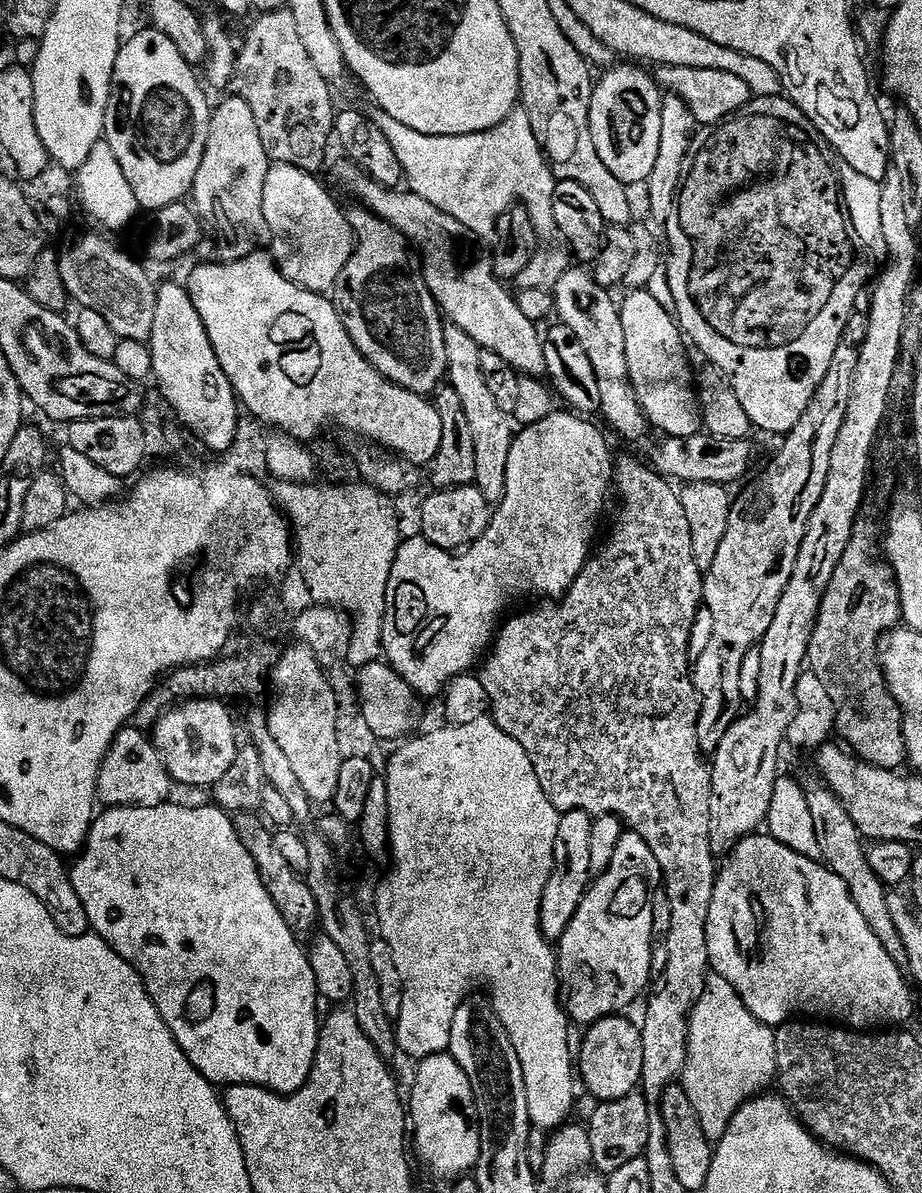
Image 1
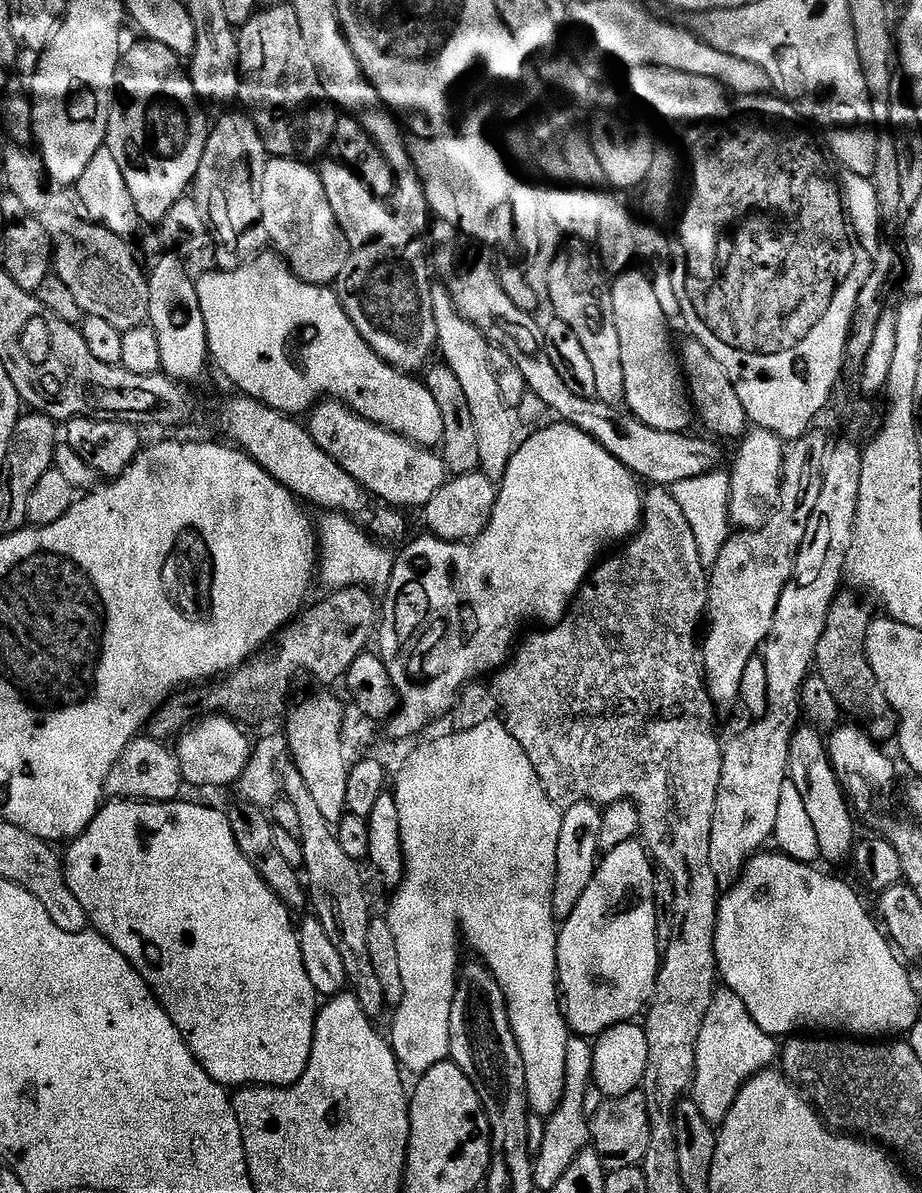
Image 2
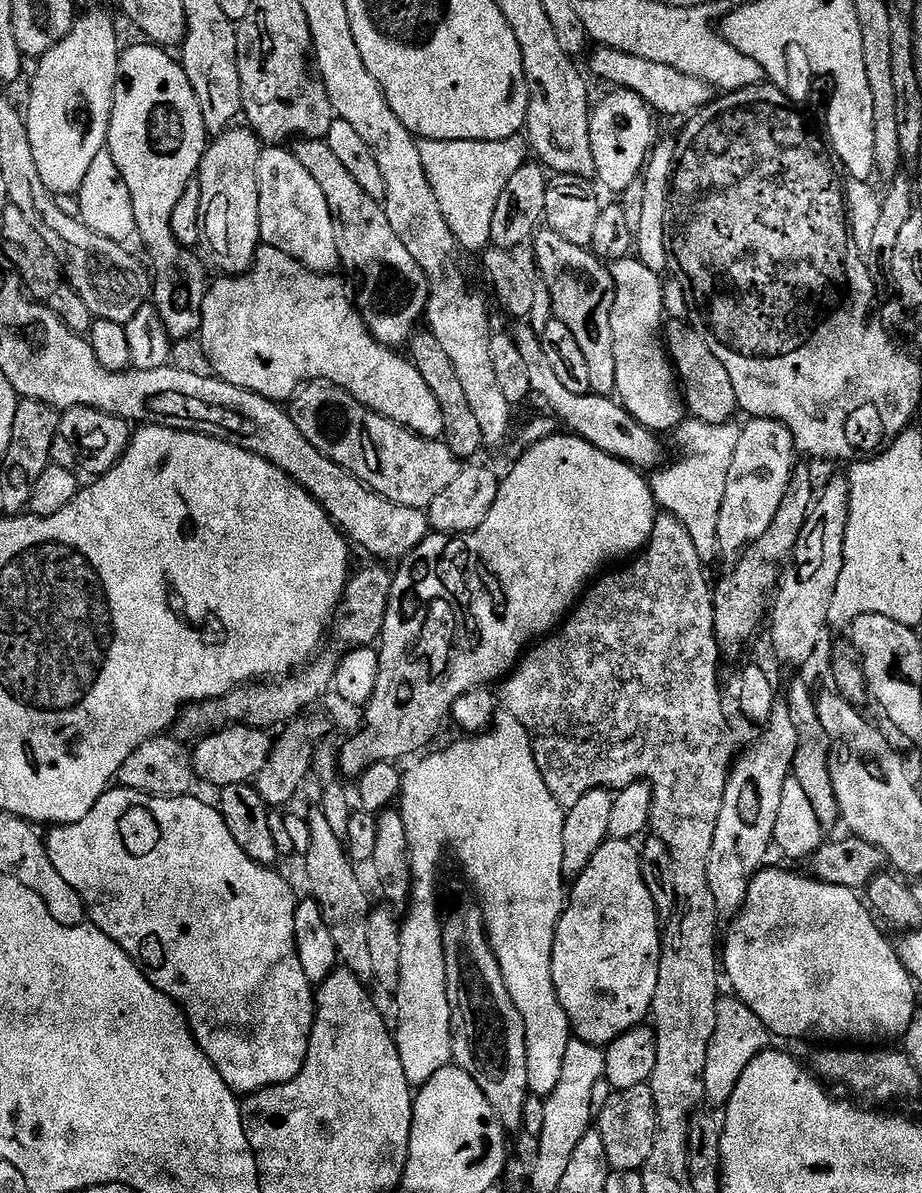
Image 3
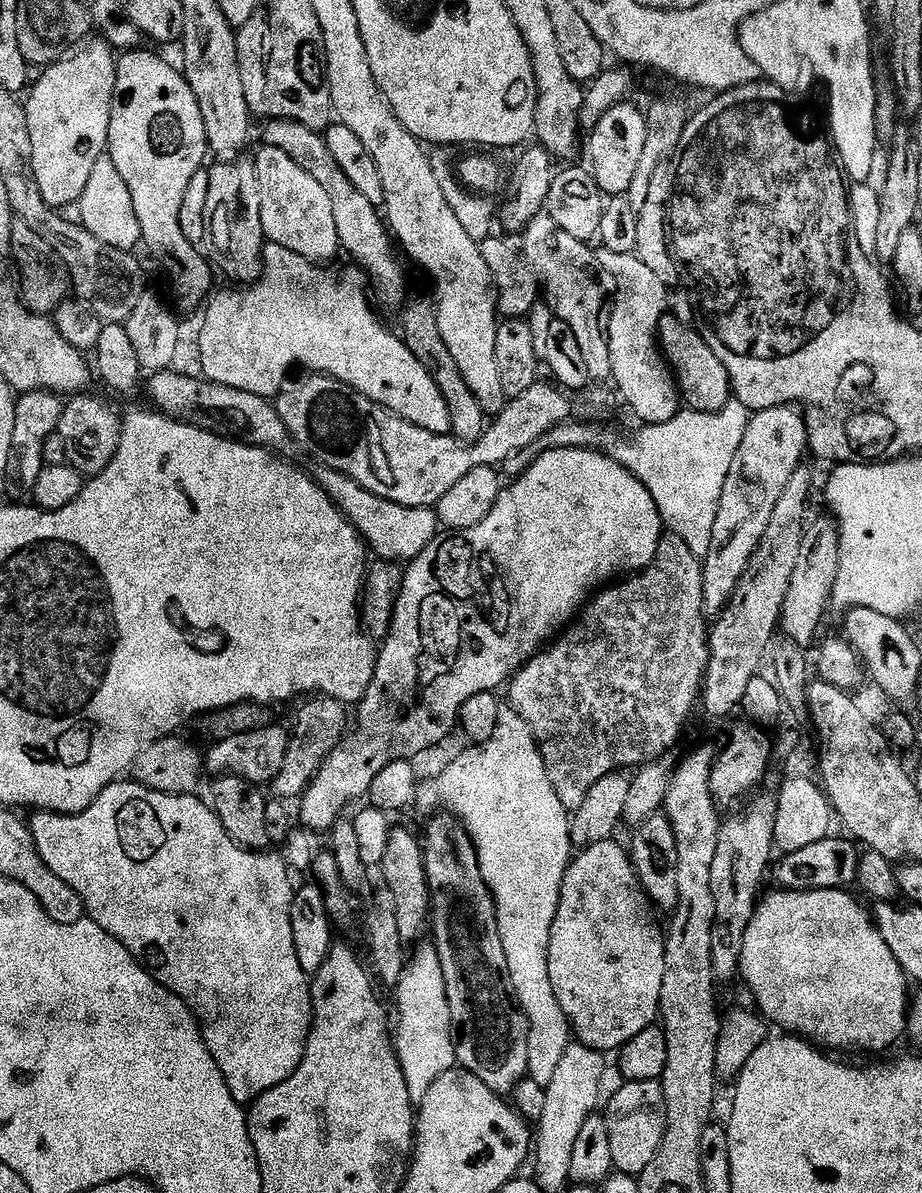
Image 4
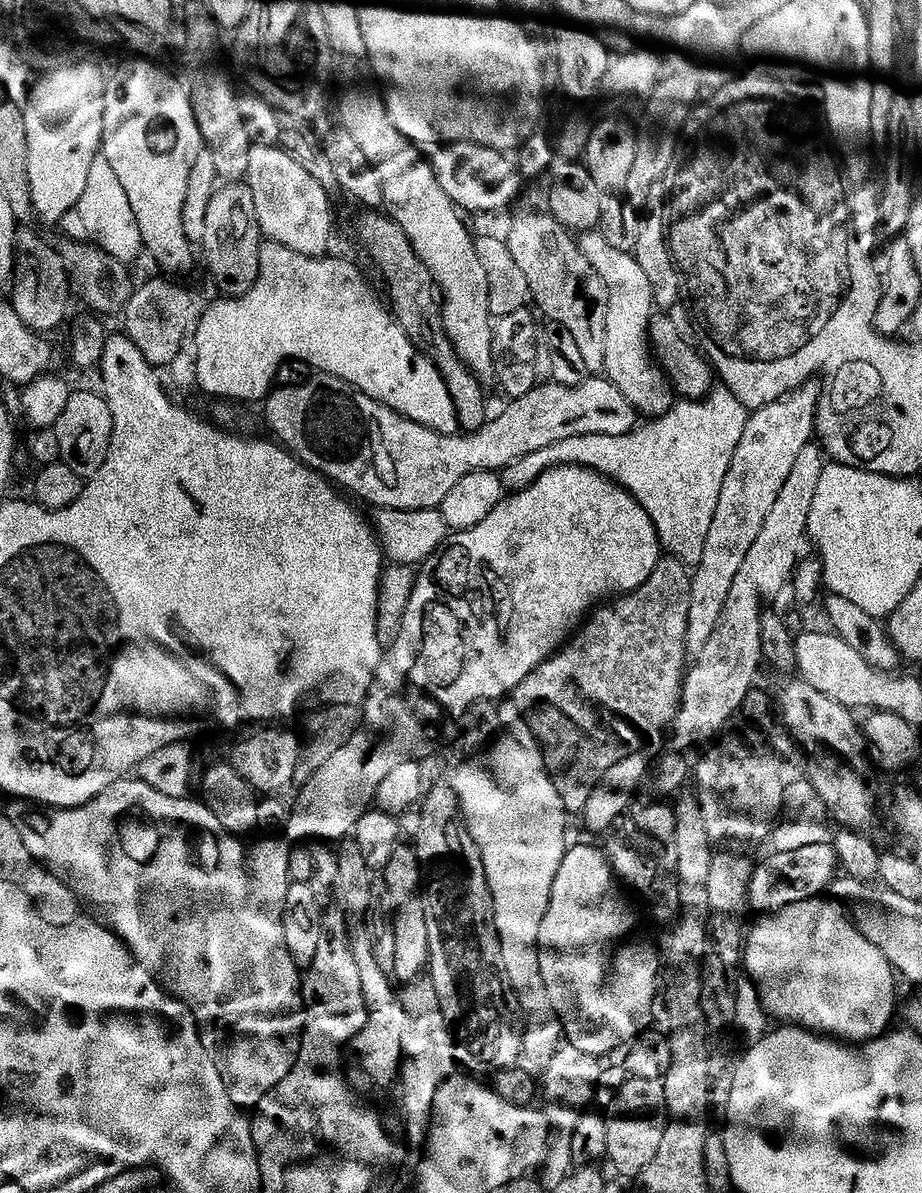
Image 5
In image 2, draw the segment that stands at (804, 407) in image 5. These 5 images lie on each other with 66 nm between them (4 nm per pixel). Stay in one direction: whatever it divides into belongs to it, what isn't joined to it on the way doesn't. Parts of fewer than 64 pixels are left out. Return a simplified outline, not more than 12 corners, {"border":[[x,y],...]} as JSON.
{"border":[[753,427],[730,467],[728,518],[757,529],[779,502],[786,444]]}

